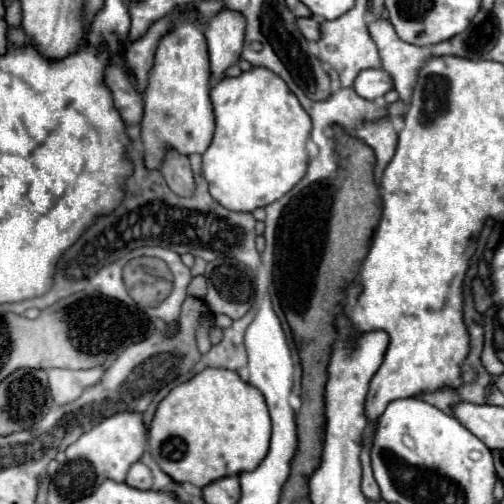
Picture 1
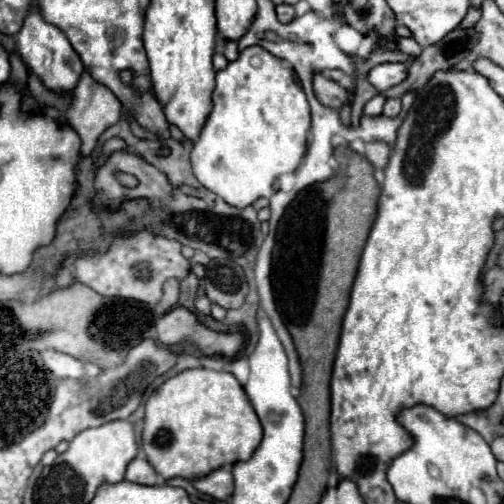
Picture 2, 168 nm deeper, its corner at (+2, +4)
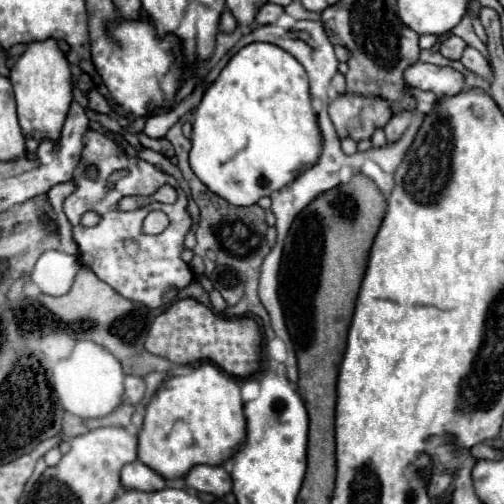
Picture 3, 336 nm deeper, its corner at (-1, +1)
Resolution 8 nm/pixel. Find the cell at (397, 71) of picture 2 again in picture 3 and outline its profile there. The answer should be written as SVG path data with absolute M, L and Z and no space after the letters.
M417 61L415 65L407 67L403 79L409 87L417 87L423 91L433 91L439 95L455 95L463 85L463 75L451 67L437 67L431 63Z

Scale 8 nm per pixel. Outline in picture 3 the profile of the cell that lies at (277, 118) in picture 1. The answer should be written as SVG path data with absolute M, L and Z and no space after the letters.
M271 43L245 45L231 57L217 81L205 91L201 105L193 113L191 143L191 169L215 195L227 199L231 205L255 205L261 197L291 183L303 169L311 167L321 153L321 131L311 109L309 83L303 65Z

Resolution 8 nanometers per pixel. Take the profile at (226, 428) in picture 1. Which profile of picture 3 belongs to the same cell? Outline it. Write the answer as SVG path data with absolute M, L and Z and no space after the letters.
M213 363L165 379L147 405L139 433L139 461L165 479L181 479L195 465L223 465L247 439L239 381Z

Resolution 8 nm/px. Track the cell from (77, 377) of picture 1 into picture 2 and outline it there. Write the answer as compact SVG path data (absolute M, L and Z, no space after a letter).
M44 350L42 360L50 368L50 372L58 378L78 378L78 376L82 376L82 362L76 360L70 354L56 352L56 350Z

